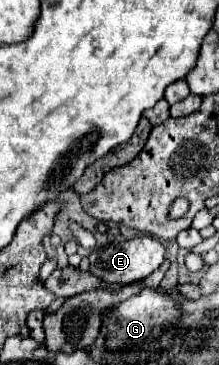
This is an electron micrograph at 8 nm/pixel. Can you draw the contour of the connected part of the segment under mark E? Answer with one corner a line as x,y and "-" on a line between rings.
135,235
131,239
123,239
123,237
113,237
109,243
105,245
97,245
91,255
91,273
95,277
99,277
105,283
131,283
131,281
139,281
145,279
147,275
151,275
165,259
165,249
163,245
149,235

